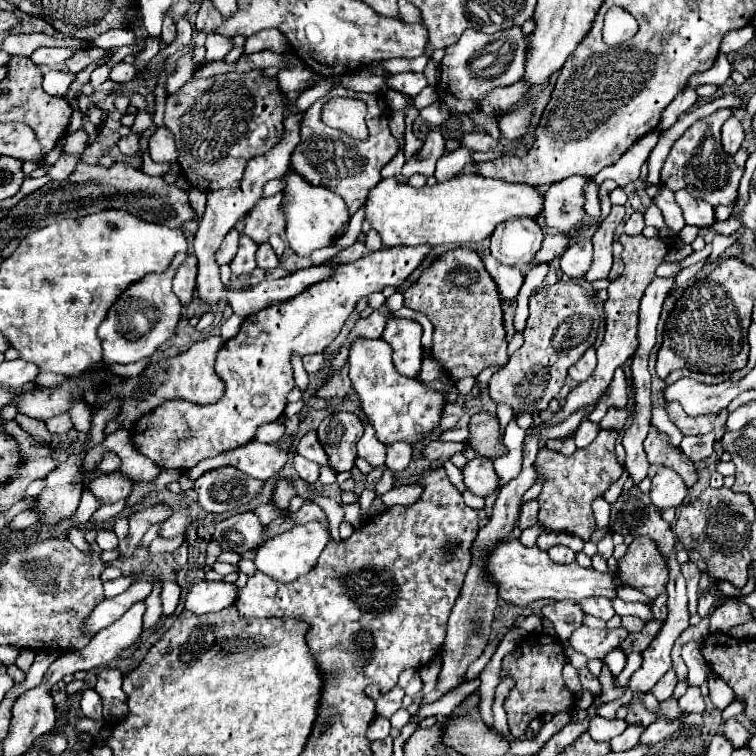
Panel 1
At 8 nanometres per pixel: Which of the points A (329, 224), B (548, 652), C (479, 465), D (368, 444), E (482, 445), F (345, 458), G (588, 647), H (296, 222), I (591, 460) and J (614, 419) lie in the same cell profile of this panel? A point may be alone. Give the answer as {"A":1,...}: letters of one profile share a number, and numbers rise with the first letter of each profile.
{"A":1,"B":2,"C":3,"D":4,"E":5,"F":6,"G":7,"H":1,"I":8,"J":9}

